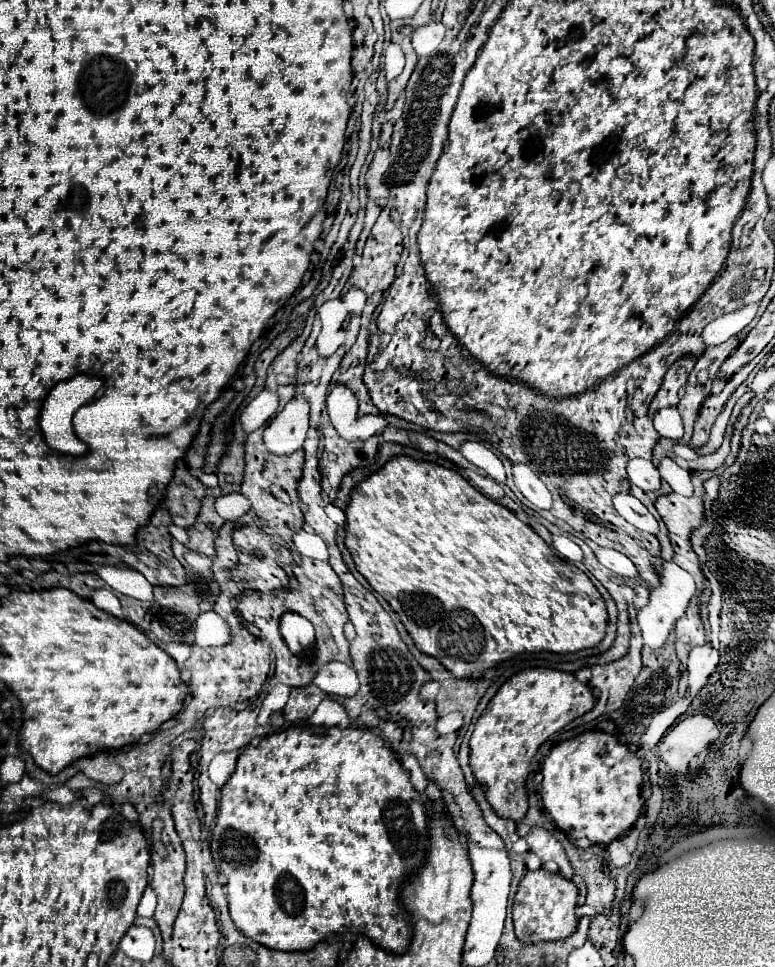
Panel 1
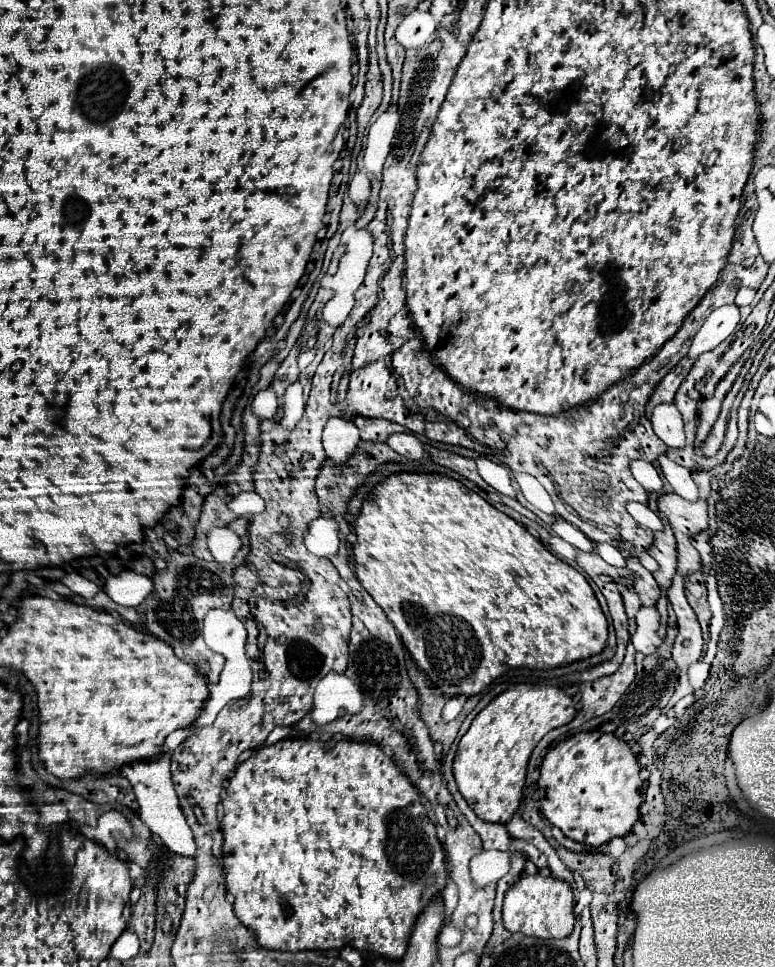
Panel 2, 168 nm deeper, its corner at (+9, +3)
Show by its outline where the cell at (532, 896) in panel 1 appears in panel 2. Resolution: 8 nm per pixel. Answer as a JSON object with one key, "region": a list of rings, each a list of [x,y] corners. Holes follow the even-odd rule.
{"region":[[[523,875],[509,891],[505,893],[503,901],[503,925],[511,933],[523,933],[529,937],[541,939],[561,939],[571,935],[575,927],[575,913],[573,913],[573,891],[569,883],[563,883],[555,877],[543,875]]]}

